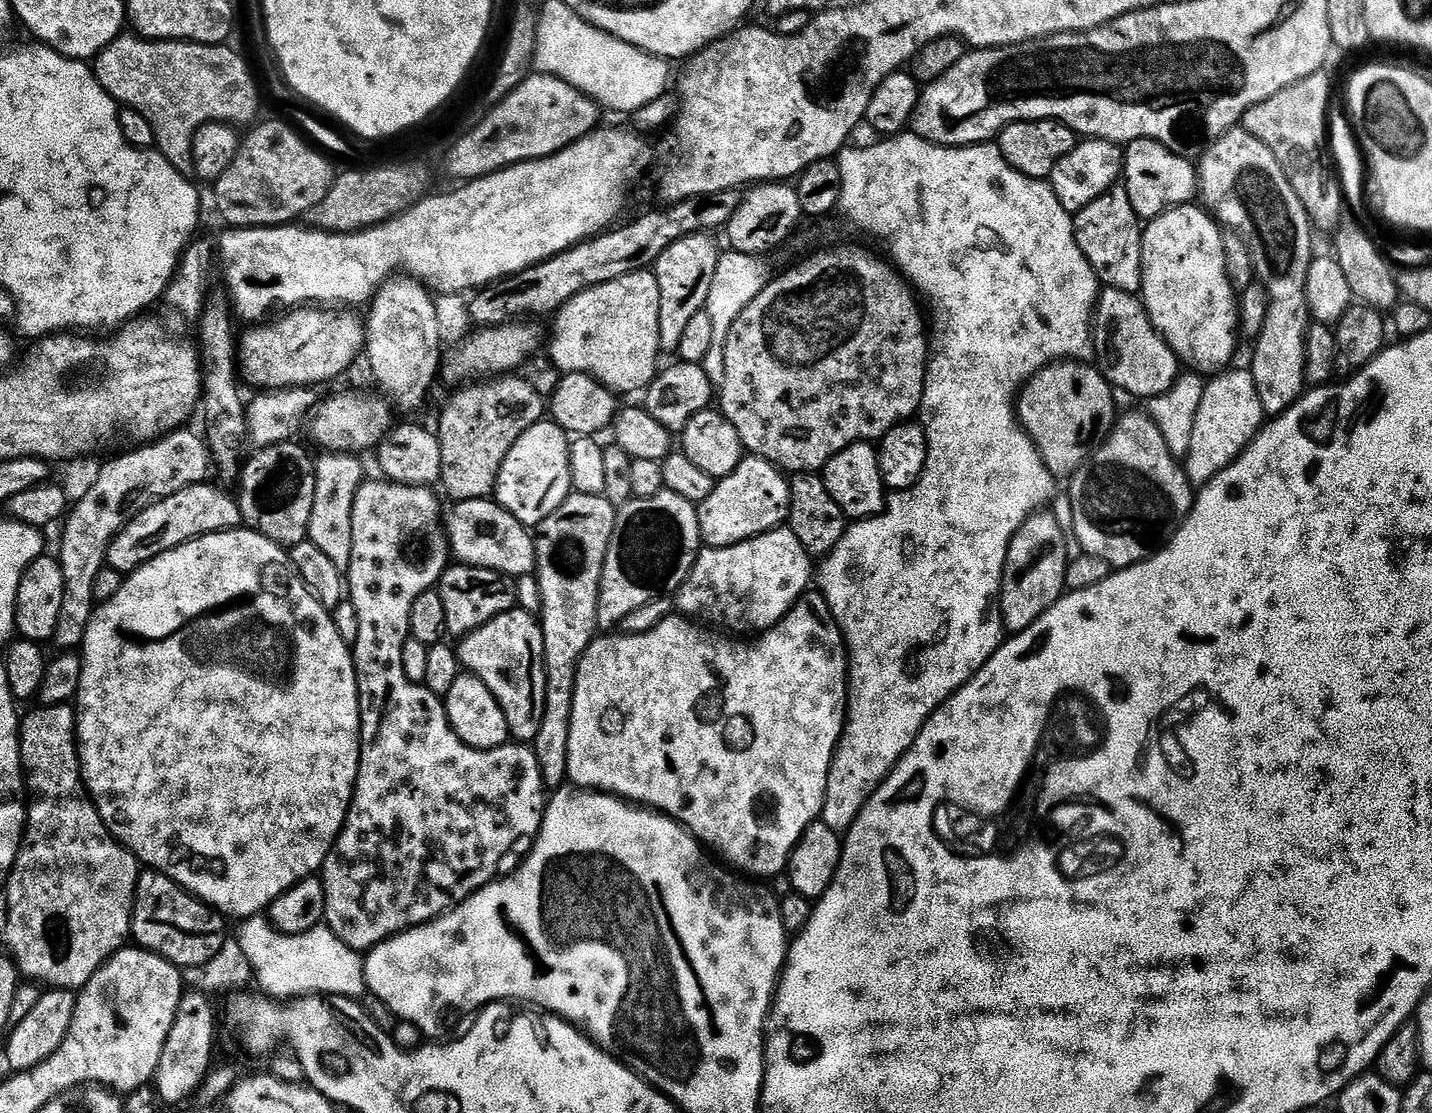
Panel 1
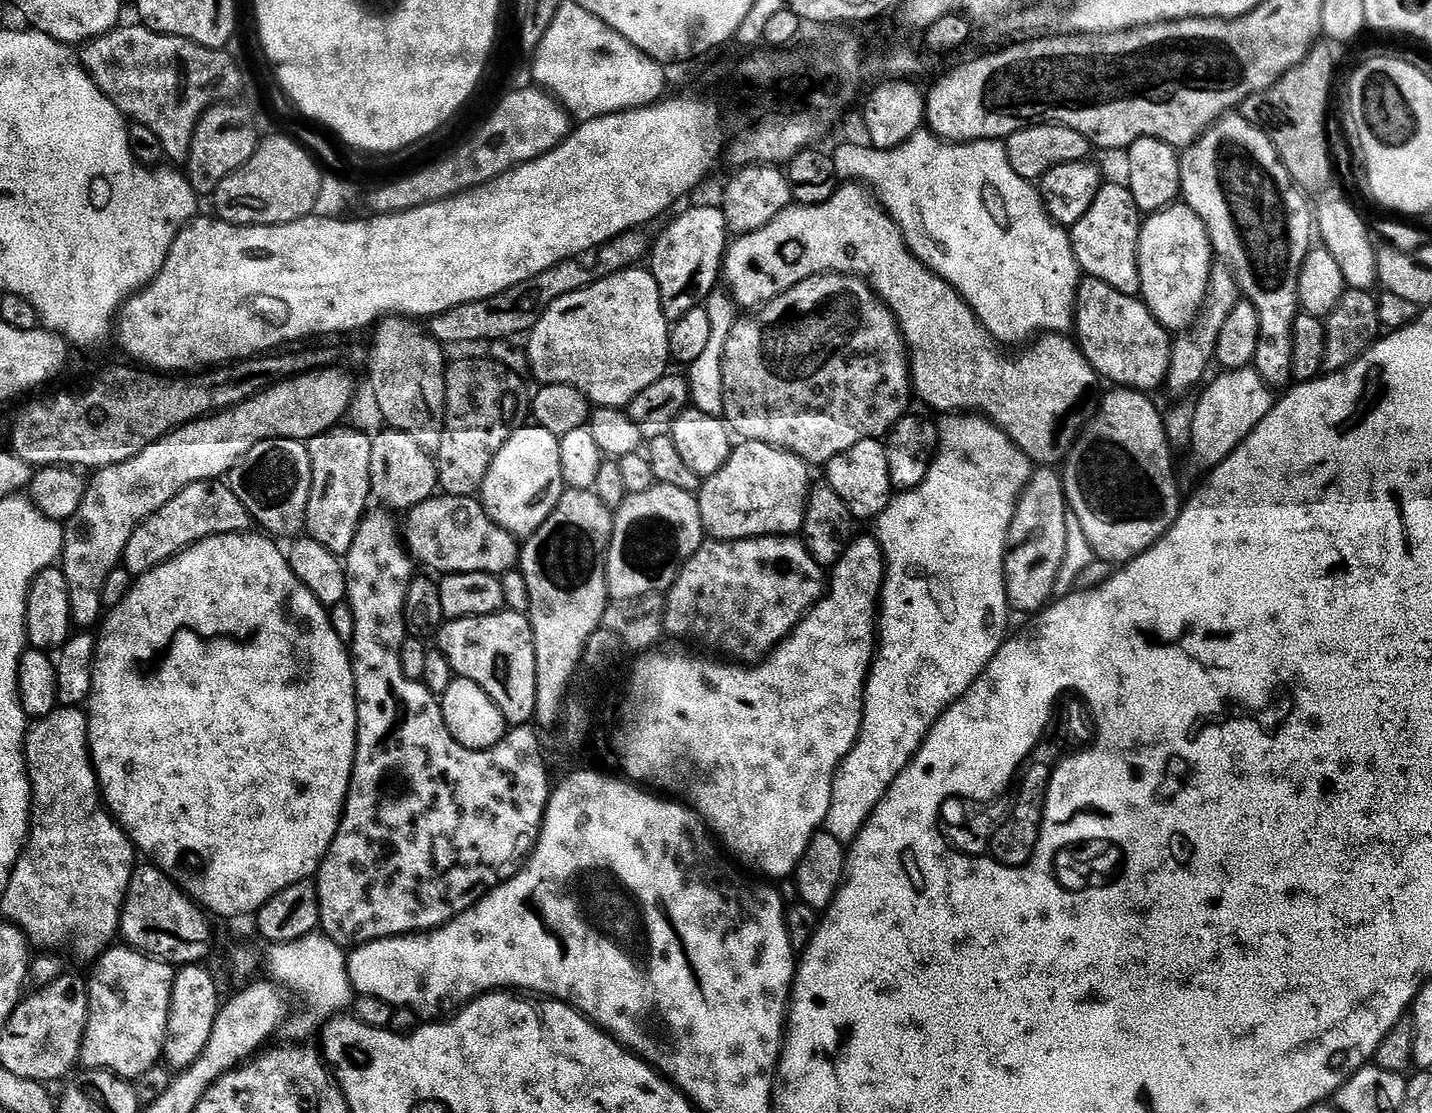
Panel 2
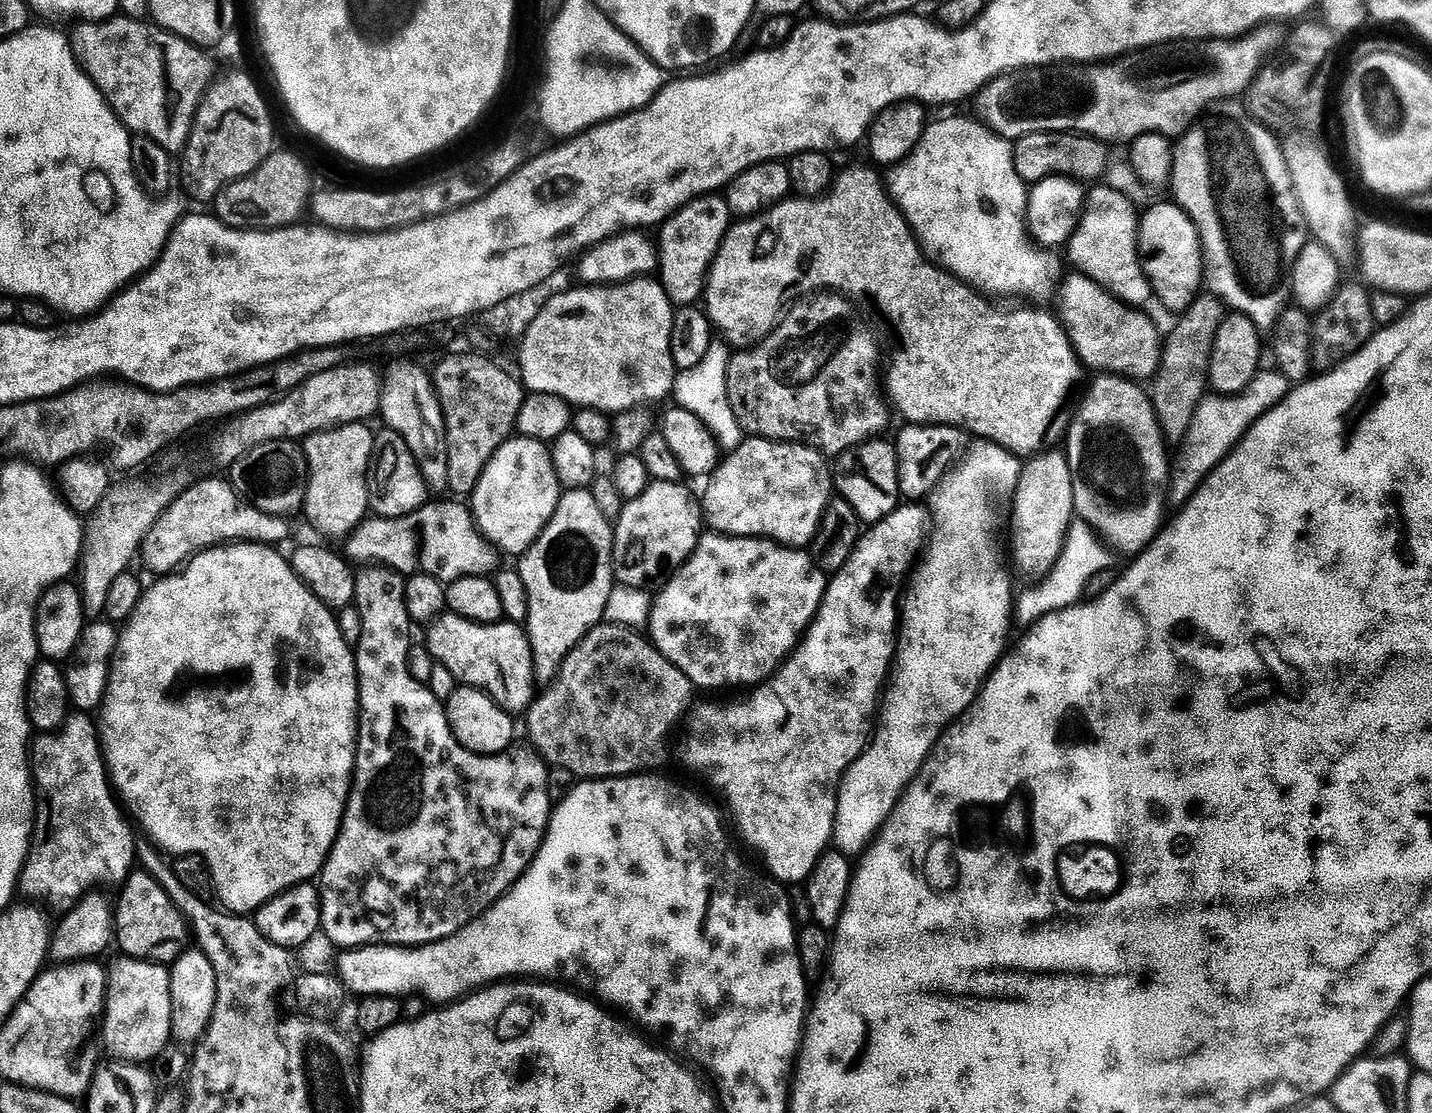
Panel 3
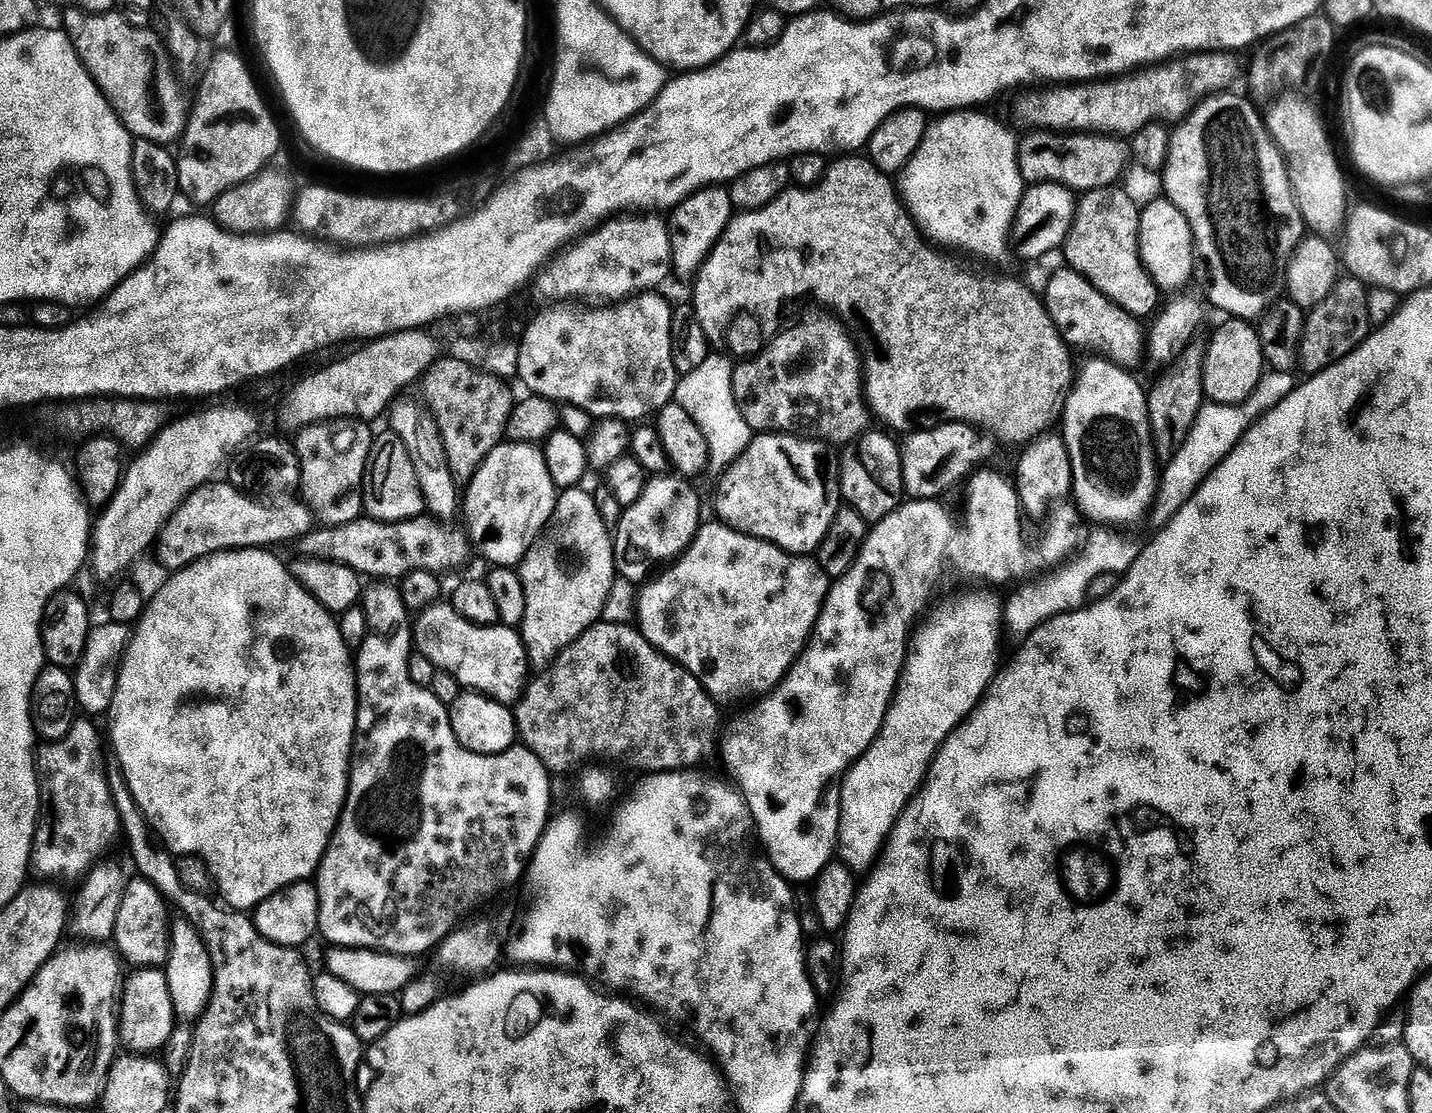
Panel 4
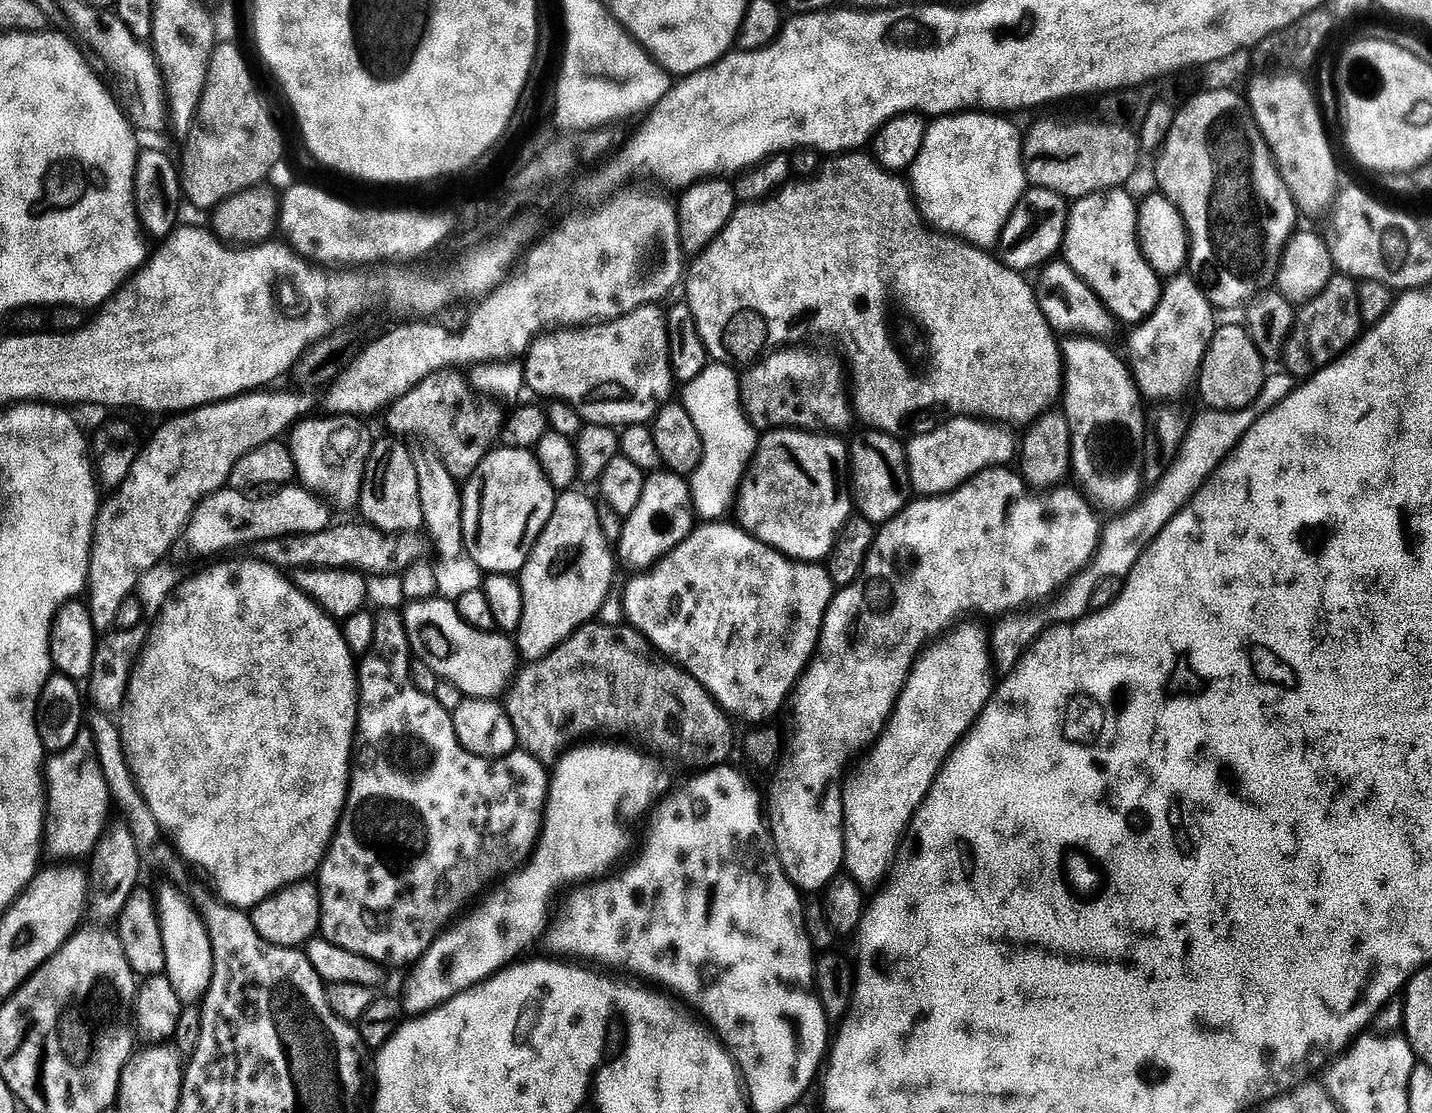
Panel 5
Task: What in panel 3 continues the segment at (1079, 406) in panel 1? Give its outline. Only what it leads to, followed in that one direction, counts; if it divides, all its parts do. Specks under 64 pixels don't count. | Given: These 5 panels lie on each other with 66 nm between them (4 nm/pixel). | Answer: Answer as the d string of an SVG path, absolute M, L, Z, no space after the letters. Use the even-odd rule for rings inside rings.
M848 168L835 177L835 183L830 191L817 199L789 198L781 200L779 204L768 209L767 212L741 219L733 223L728 233L724 236L724 244L718 250L716 260L708 271L708 283L706 285L706 311L712 320L712 327L723 336L733 349L743 350L753 344L759 344L761 340L772 333L778 323L778 317L782 310L787 309L793 302L807 297L808 288L812 290L835 290L840 294L853 294L869 296L880 307L880 312L896 327L900 335L900 353L892 360L892 370L886 374L886 390L890 395L894 408L901 412L903 418L910 424L944 424L948 428L959 428L965 433L973 432L976 438L984 442L991 442L1002 446L1017 458L1031 458L1045 451L1048 435L1068 400L1068 395L1076 388L1080 380L1082 365L1072 348L1070 338L1066 334L1063 324L1055 315L1048 312L1034 312L1028 308L1018 312L999 312L987 304L981 293L977 292L970 284L965 284L956 276L953 276L947 268L933 262L926 255L923 247L918 243L908 219L900 213L896 207L896 201L892 199L882 176L872 168Z

